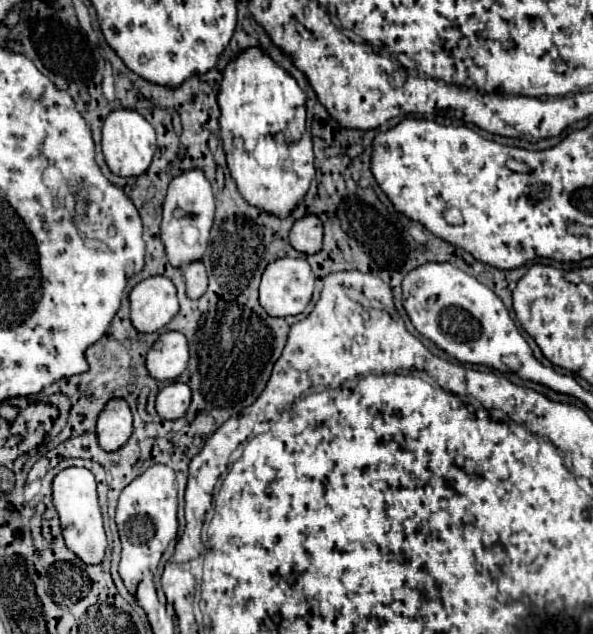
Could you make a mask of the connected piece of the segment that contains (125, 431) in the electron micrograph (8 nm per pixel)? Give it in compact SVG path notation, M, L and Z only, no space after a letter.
M112 398L100 412L96 434L102 450L116 452L122 448L132 434L132 414L124 400Z

